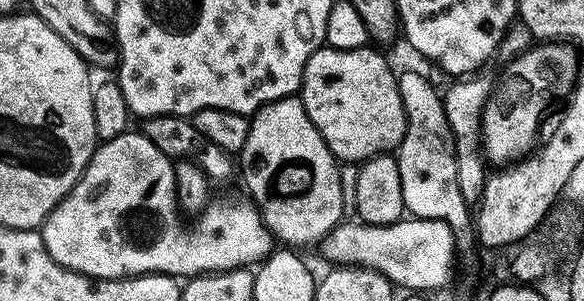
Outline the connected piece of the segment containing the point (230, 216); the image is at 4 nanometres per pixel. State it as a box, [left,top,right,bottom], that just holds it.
[41,131,272,279]

